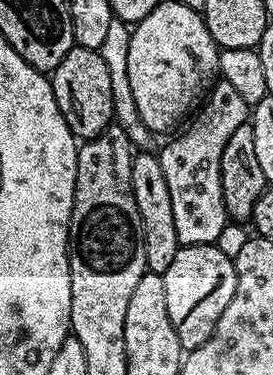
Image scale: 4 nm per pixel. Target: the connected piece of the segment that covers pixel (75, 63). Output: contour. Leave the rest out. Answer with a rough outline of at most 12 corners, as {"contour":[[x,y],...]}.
{"contour":[[73,47],[49,76],[80,141],[113,123],[105,58]]}

